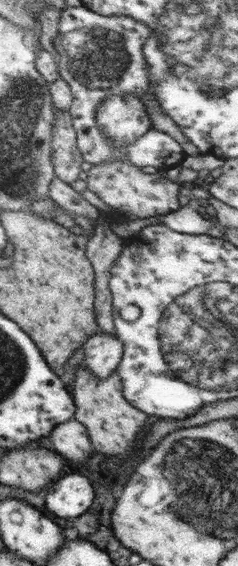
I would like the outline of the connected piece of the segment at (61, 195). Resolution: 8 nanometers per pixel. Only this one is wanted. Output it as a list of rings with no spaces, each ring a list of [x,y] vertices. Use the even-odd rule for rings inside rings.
[[[54,177],[50,184],[50,198],[57,202],[58,206],[69,212],[75,212],[90,220],[96,221],[101,212],[98,211],[82,194],[70,187],[69,184],[62,182],[58,177]]]

